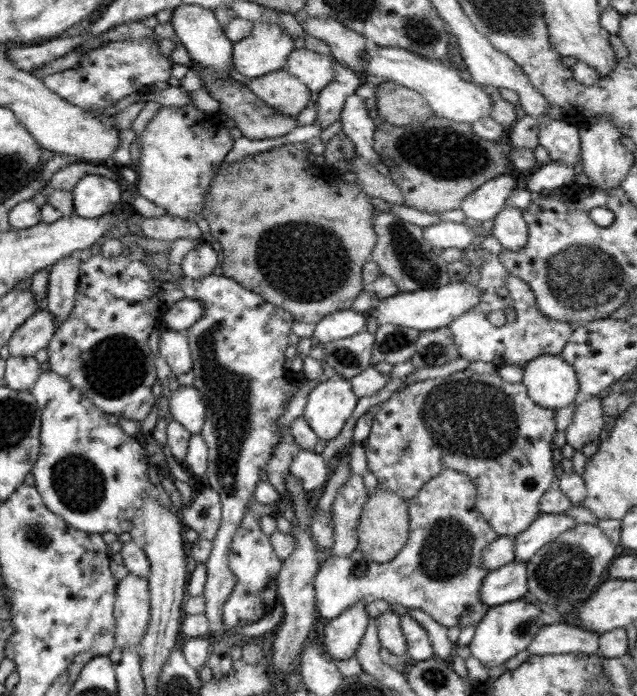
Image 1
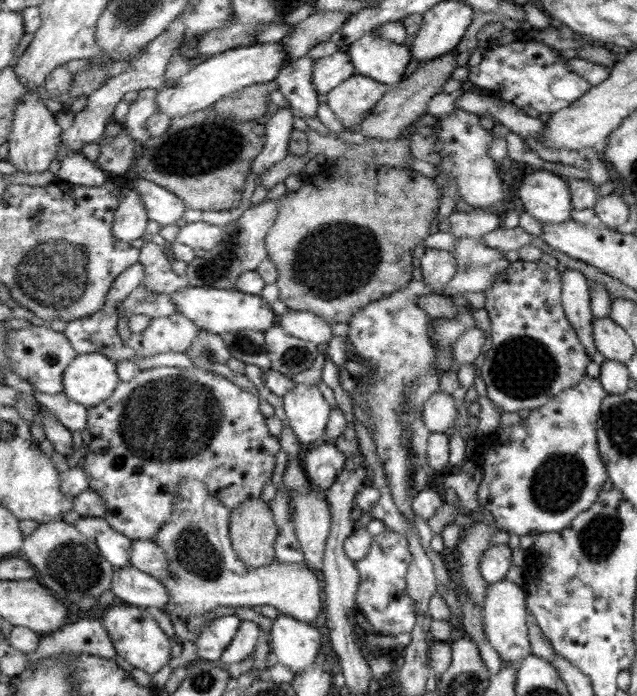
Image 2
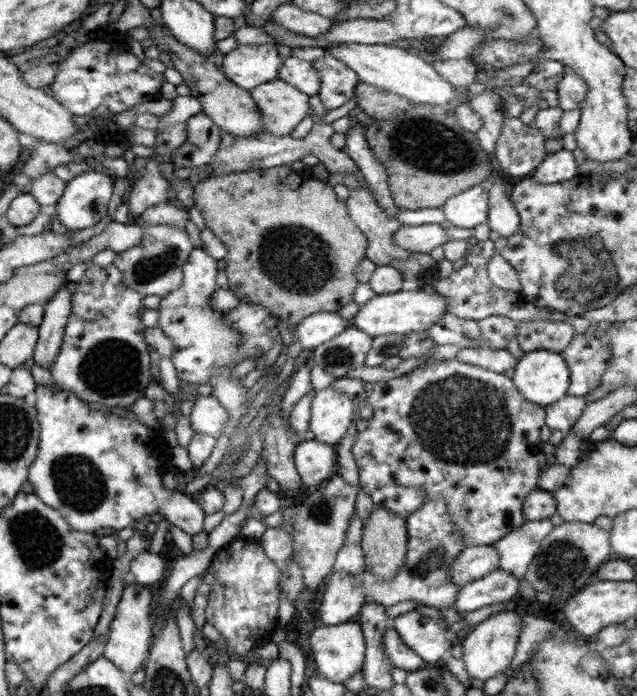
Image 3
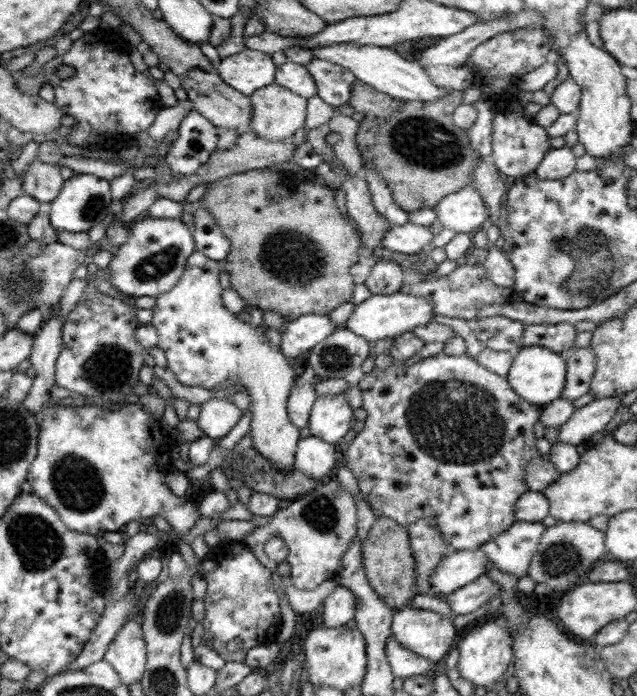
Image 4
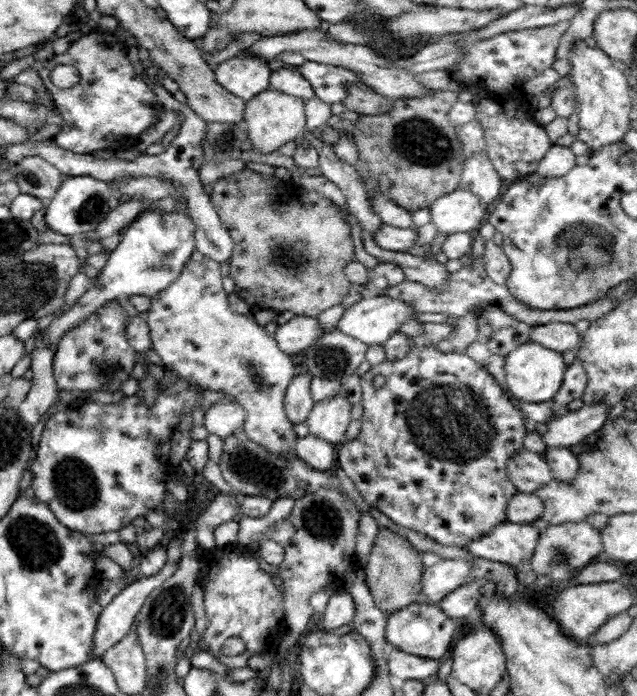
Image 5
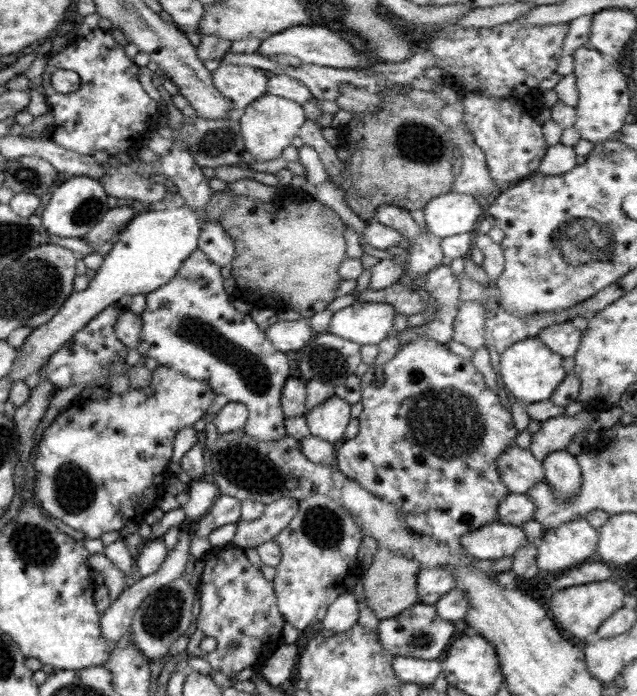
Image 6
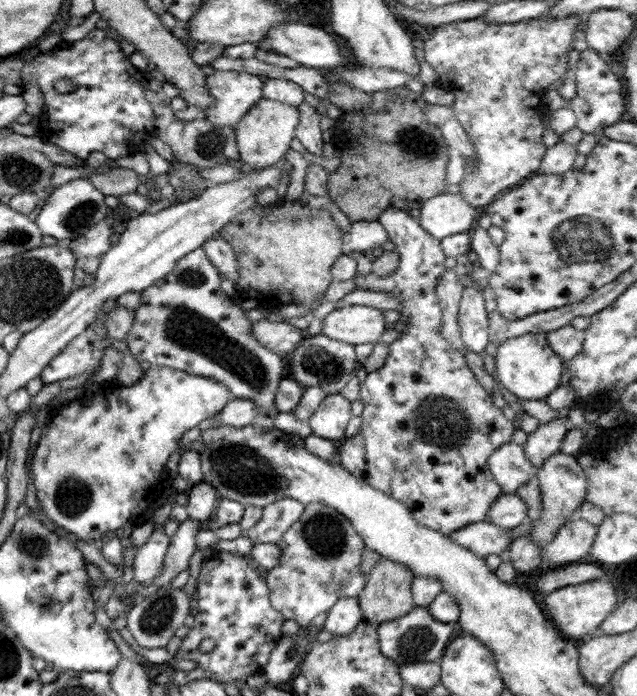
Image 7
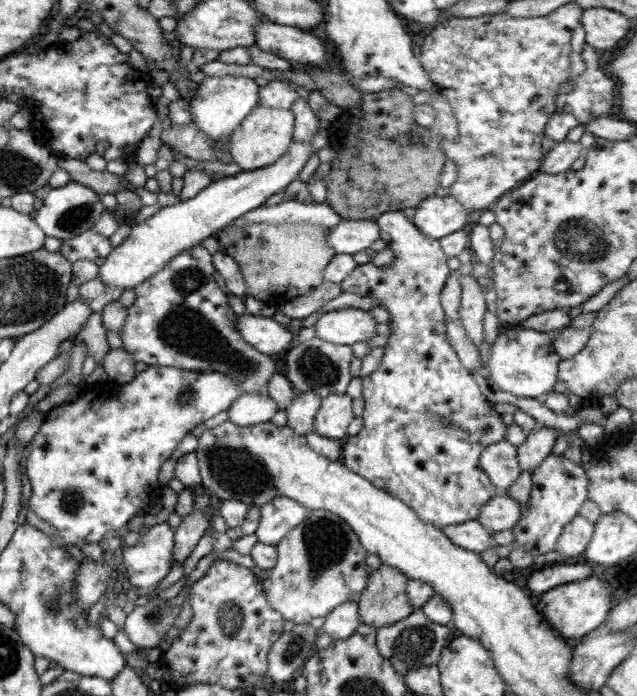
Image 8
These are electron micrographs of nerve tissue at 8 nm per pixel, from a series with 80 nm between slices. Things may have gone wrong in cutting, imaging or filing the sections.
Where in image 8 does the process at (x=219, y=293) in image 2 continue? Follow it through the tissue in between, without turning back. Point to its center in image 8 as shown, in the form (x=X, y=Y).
(x=347, y=327)

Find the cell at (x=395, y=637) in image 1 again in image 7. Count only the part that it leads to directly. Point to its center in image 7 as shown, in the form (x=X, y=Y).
(x=422, y=676)

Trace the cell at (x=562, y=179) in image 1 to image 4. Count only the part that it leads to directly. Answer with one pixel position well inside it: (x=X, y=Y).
(x=559, y=162)

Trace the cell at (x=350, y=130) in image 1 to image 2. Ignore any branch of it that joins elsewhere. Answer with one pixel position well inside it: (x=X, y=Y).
(x=279, y=129)

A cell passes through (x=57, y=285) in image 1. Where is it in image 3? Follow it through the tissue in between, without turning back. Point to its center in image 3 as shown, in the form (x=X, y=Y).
(x=56, y=311)

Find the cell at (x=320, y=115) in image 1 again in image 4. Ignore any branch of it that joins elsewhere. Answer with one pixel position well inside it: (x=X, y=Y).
(x=333, y=84)

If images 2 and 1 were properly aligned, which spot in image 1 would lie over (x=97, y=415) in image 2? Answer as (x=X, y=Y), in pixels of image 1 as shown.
(x=539, y=415)

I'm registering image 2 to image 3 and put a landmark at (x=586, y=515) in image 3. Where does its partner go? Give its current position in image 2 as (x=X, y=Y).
(x=50, y=515)

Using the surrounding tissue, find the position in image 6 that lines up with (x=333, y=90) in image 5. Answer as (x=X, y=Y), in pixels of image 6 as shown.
(x=333, y=90)

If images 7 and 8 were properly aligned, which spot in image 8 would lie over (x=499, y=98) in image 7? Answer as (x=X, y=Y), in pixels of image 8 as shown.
(x=499, y=98)

